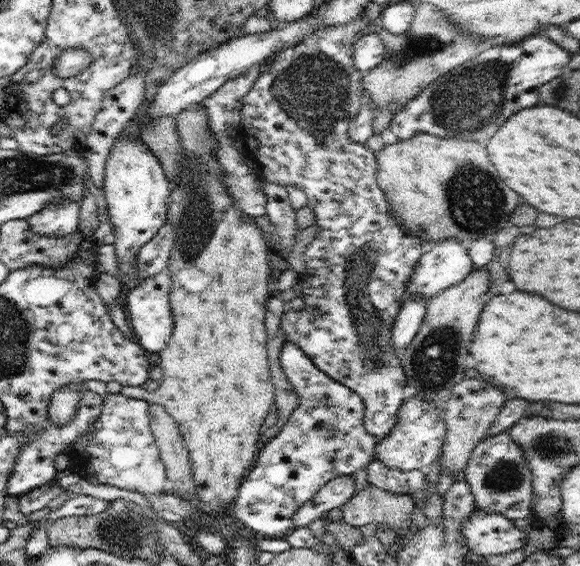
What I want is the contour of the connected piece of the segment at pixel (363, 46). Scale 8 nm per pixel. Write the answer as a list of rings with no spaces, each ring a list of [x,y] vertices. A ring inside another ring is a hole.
[[[361,35],[353,47],[353,59],[361,75],[367,75],[385,59],[385,42],[379,35]]]

